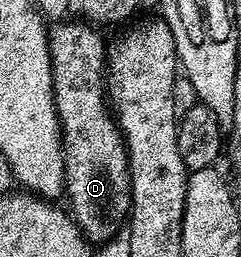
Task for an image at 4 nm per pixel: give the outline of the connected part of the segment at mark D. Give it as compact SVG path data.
M59 20L50 27L51 67L55 81L55 107L59 127L63 130L63 163L65 164L65 198L71 201L69 213L88 239L114 238L128 221L131 212L131 165L127 159L127 143L119 123L109 113L105 93L107 46L94 25L83 20Z

